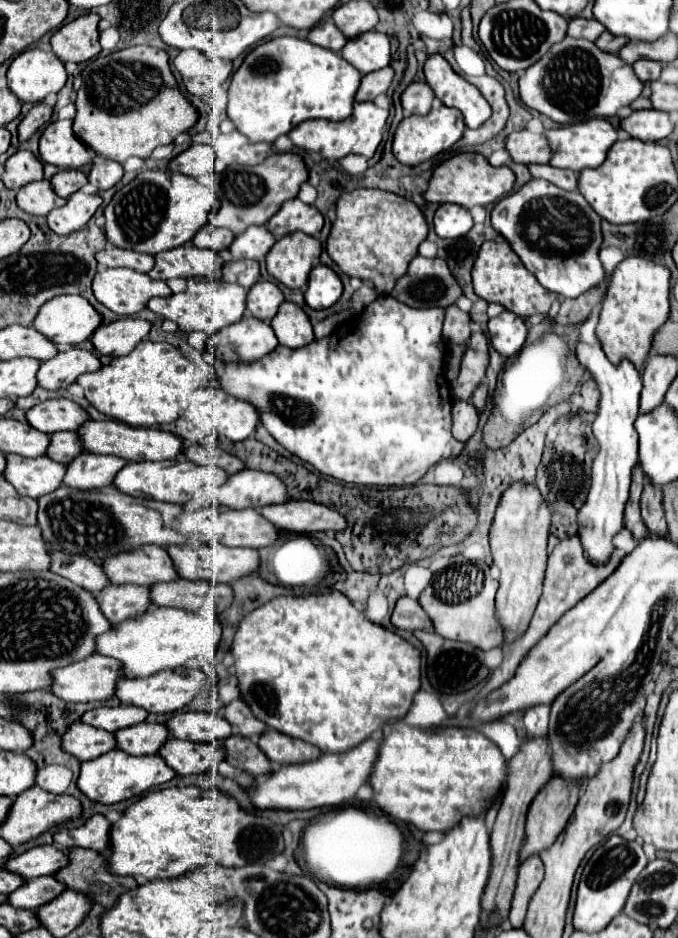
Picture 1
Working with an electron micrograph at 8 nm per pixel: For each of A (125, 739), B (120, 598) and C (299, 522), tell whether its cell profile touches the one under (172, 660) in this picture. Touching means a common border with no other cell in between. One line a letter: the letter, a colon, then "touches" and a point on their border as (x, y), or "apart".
A: apart
B: touches (134, 617)
C: apart

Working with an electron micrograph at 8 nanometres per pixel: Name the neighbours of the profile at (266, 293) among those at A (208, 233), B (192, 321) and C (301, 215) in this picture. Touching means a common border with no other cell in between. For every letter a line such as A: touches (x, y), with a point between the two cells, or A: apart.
A: apart
B: touches (246, 302)
C: apart

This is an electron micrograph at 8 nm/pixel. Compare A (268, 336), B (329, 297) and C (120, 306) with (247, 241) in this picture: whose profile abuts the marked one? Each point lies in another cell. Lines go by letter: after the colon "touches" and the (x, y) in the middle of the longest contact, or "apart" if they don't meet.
A: apart
B: apart
C: apart

